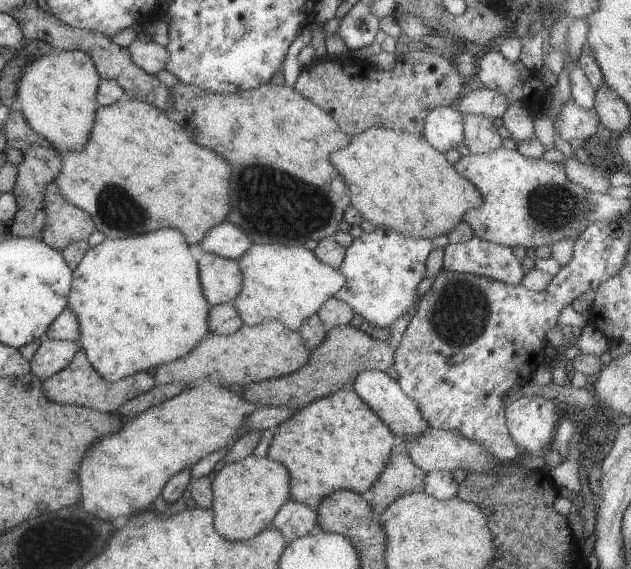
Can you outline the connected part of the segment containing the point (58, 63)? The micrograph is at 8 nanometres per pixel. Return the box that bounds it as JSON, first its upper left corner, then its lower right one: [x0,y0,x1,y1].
[16,48,101,152]

